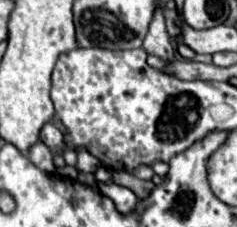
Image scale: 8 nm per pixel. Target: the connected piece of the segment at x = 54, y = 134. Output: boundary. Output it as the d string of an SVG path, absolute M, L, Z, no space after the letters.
M46 123L44 127L42 127L42 131L40 131L40 139L42 139L42 143L46 145L46 147L50 147L52 151L60 151L60 149L66 149L64 147L64 135L62 135L62 131L58 129L58 127L54 127L52 123Z

